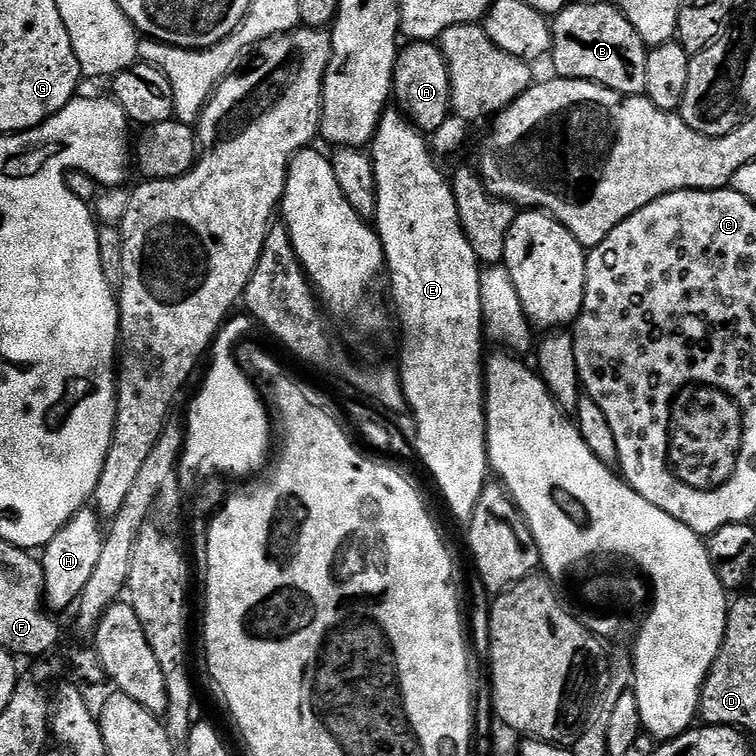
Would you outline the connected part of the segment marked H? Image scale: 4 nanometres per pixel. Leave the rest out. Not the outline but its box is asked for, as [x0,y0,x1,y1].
[44,506,106,614]

